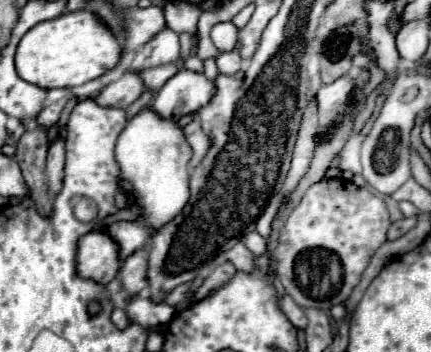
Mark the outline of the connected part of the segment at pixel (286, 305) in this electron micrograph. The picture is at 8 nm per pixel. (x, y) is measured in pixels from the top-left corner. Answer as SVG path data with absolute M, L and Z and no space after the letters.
M285 294L285 296L281 298L281 310L285 312L285 316L289 318L289 322L291 322L295 328L305 330L305 324L307 324L305 312L303 312L301 306L297 306L297 304L293 302L293 298L291 298L289 294Z

